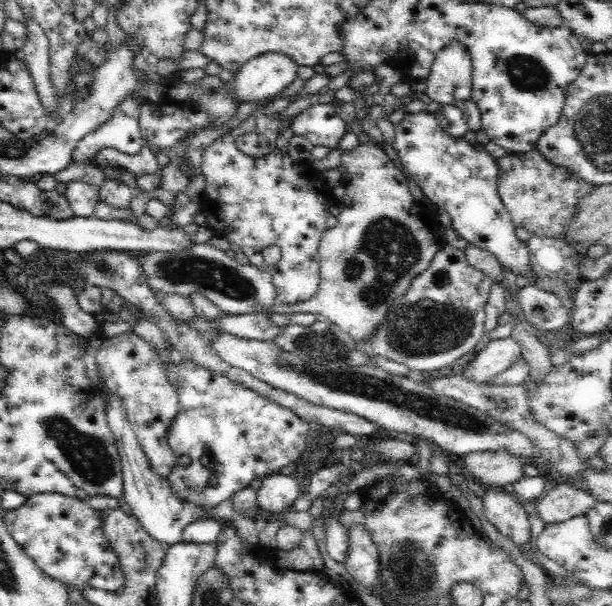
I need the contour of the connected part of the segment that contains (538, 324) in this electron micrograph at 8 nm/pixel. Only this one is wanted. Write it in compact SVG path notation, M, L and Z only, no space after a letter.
M534 285L519 288L517 302L525 322L537 331L546 330L555 333L557 330L561 331L570 321L570 309L563 304L561 297Z

